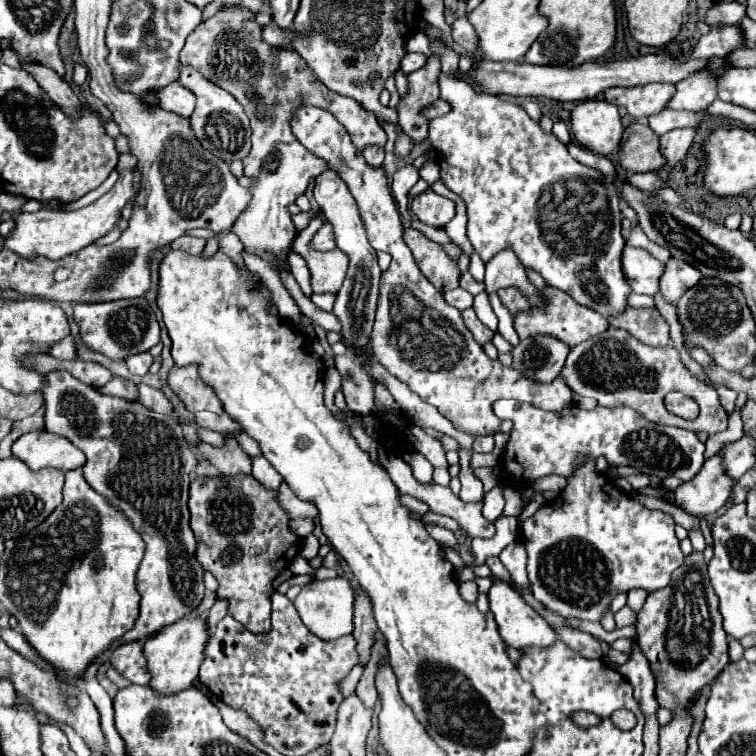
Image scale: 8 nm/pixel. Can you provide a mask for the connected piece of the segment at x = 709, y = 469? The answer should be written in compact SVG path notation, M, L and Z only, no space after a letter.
M713 455L705 461L695 479L675 489L677 503L691 515L711 515L723 507L737 481L733 481L723 469L723 455Z

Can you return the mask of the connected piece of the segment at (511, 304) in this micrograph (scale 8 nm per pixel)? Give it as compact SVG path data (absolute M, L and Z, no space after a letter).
M505 287L505 289L501 289L501 291L497 291L499 293L499 297L501 297L501 301L509 307L509 311L515 315L515 311L521 311L521 309L525 309L525 307L529 307L529 301L527 301L527 297L519 291L519 289L515 289L515 287Z

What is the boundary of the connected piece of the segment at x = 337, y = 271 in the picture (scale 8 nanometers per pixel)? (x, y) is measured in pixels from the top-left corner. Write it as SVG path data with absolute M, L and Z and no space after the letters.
M313 217L311 223L301 233L297 233L291 249L307 261L307 267L311 271L313 293L337 293L347 273L347 255L343 255L339 249L333 249L329 253L311 251L311 235L321 227L321 223L321 219Z

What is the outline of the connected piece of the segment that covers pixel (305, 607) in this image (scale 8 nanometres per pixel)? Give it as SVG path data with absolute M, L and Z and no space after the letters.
M335 577L325 581L315 579L313 583L301 589L299 597L295 599L295 609L307 629L311 629L319 639L333 641L353 631L353 599L355 599L355 593L351 589L349 579L345 577Z

